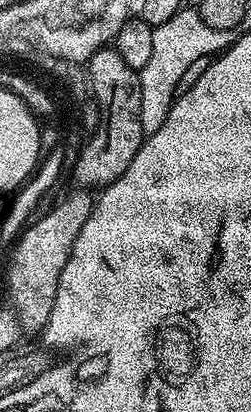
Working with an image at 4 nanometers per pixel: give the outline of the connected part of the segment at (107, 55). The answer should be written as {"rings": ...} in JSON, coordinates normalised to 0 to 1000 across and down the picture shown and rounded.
{"rings":[[[450,114],[382,121],[339,150],[339,167],[363,184],[363,216],[382,252],[394,255],[394,303],[375,323],[343,335],[347,354],[315,371],[299,391],[303,451],[347,464],[446,449],[530,396],[530,376],[566,357],[578,325],[562,308],[562,211],[542,170],[482,143]]]}

